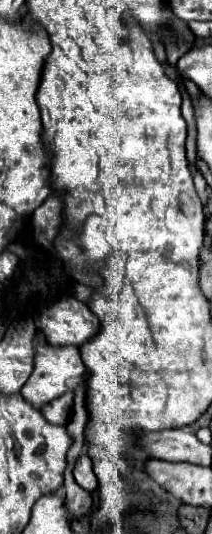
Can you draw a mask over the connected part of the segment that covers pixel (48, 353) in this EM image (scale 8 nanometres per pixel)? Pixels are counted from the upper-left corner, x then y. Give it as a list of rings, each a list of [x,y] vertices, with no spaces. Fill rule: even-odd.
[[[41,333],[35,337],[35,367],[21,389],[31,405],[45,405],[67,391],[67,379],[85,373],[77,347],[51,347]]]

